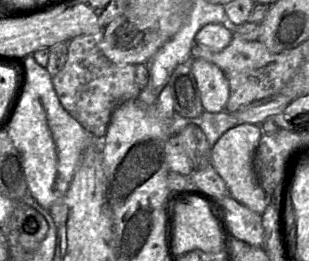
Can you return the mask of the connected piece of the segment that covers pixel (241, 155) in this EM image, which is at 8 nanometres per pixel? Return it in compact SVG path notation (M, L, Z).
M239 124L226 131L211 148L211 165L225 182L229 195L253 212L262 215L270 202L253 168L253 157L261 138L259 125Z

